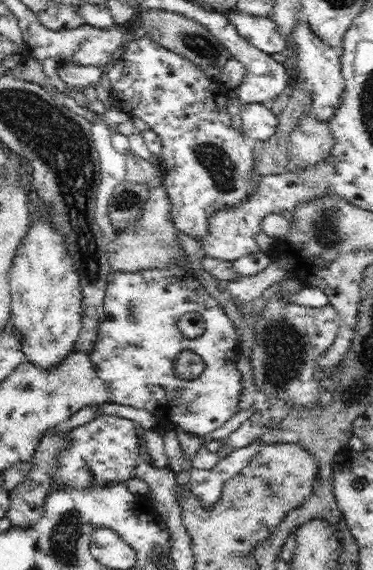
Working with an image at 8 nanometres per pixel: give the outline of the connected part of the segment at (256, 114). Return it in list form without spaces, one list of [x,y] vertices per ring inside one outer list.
[[[248,104],[241,108],[242,133],[250,142],[268,140],[278,126],[278,115],[263,104]]]

